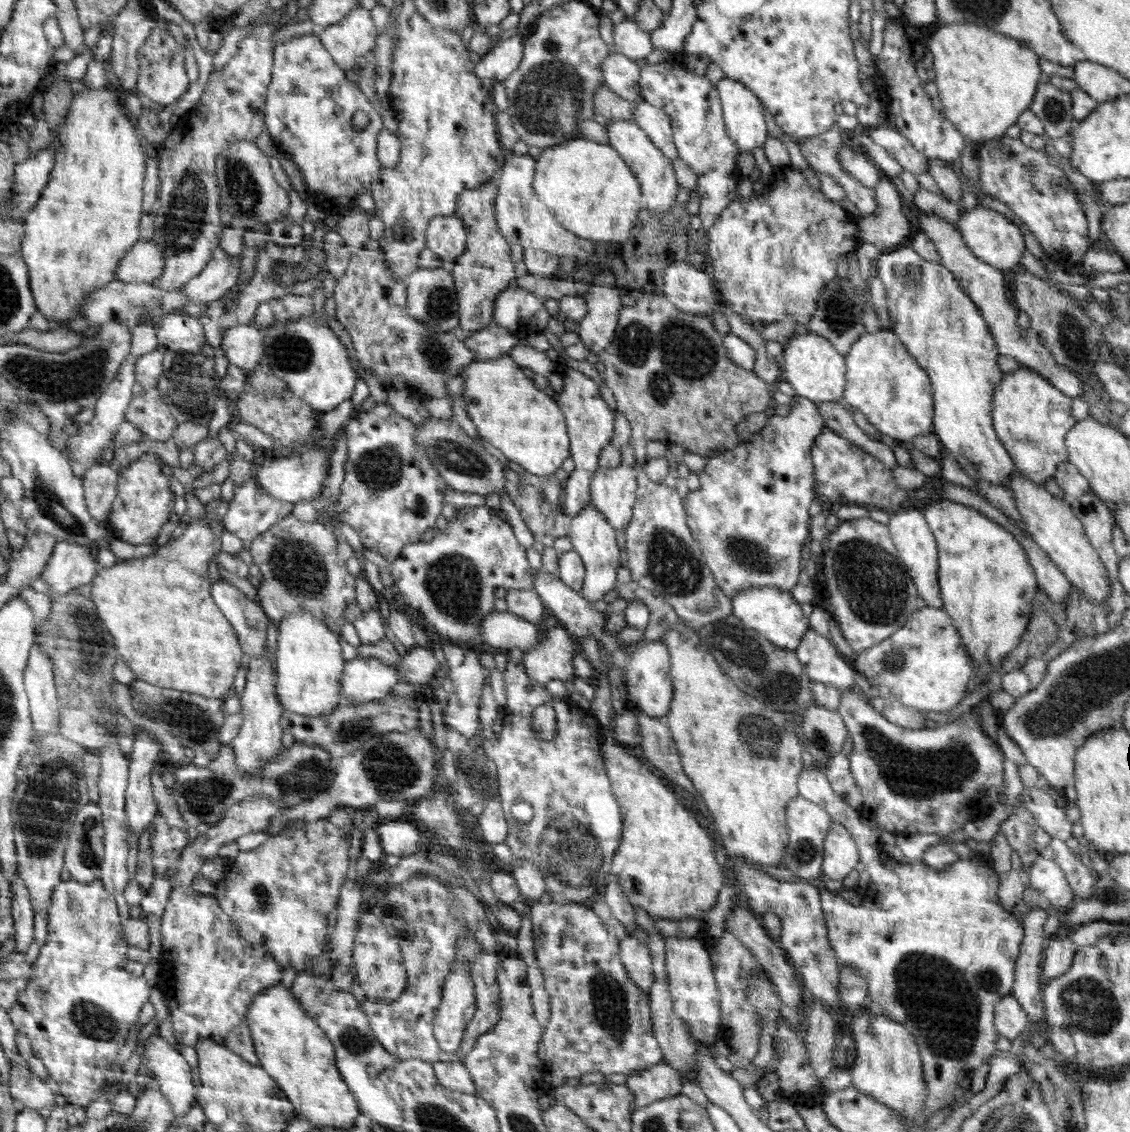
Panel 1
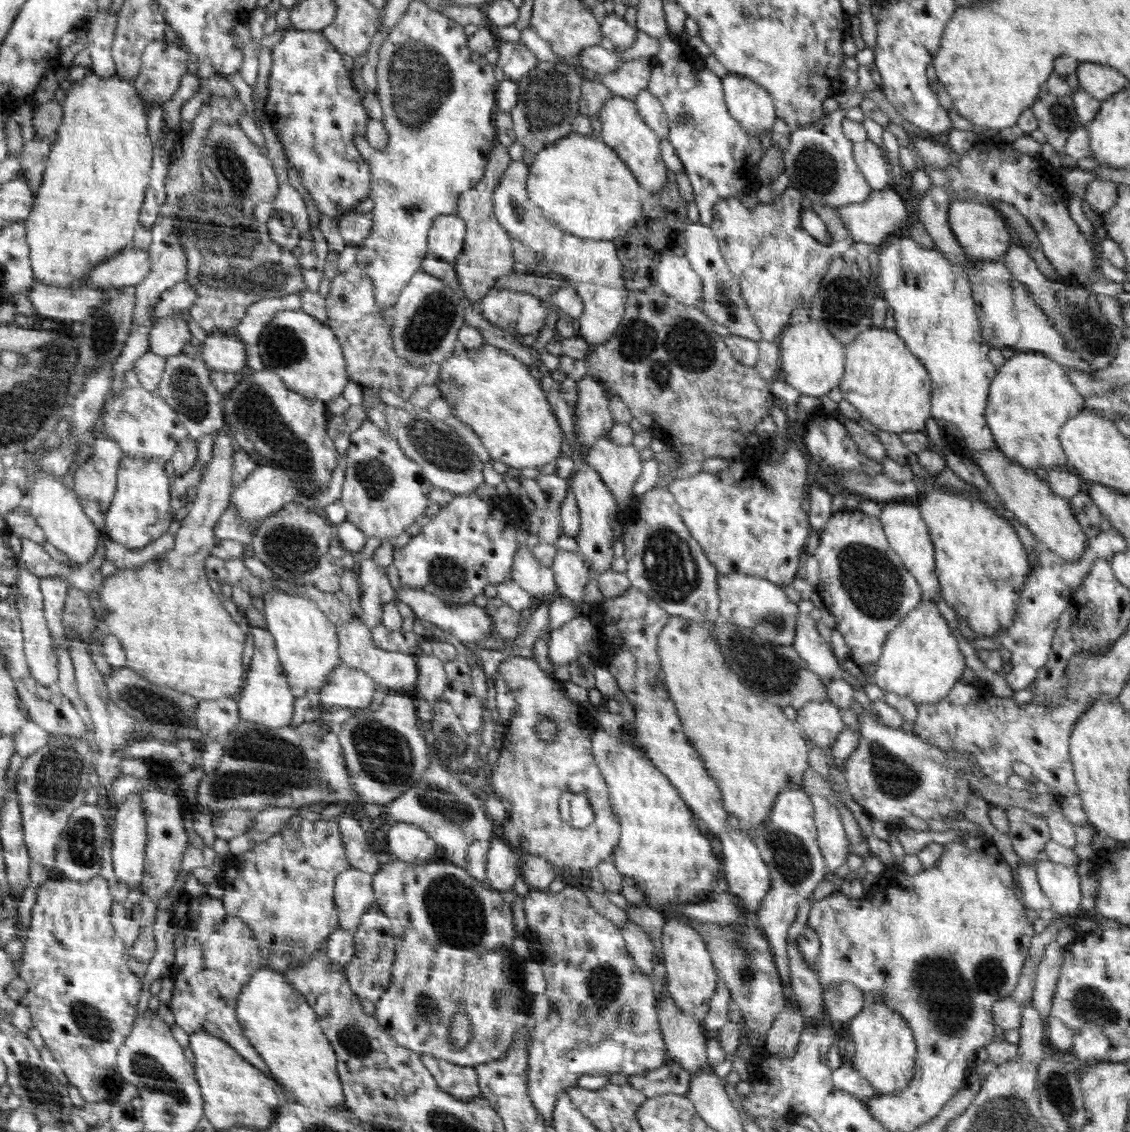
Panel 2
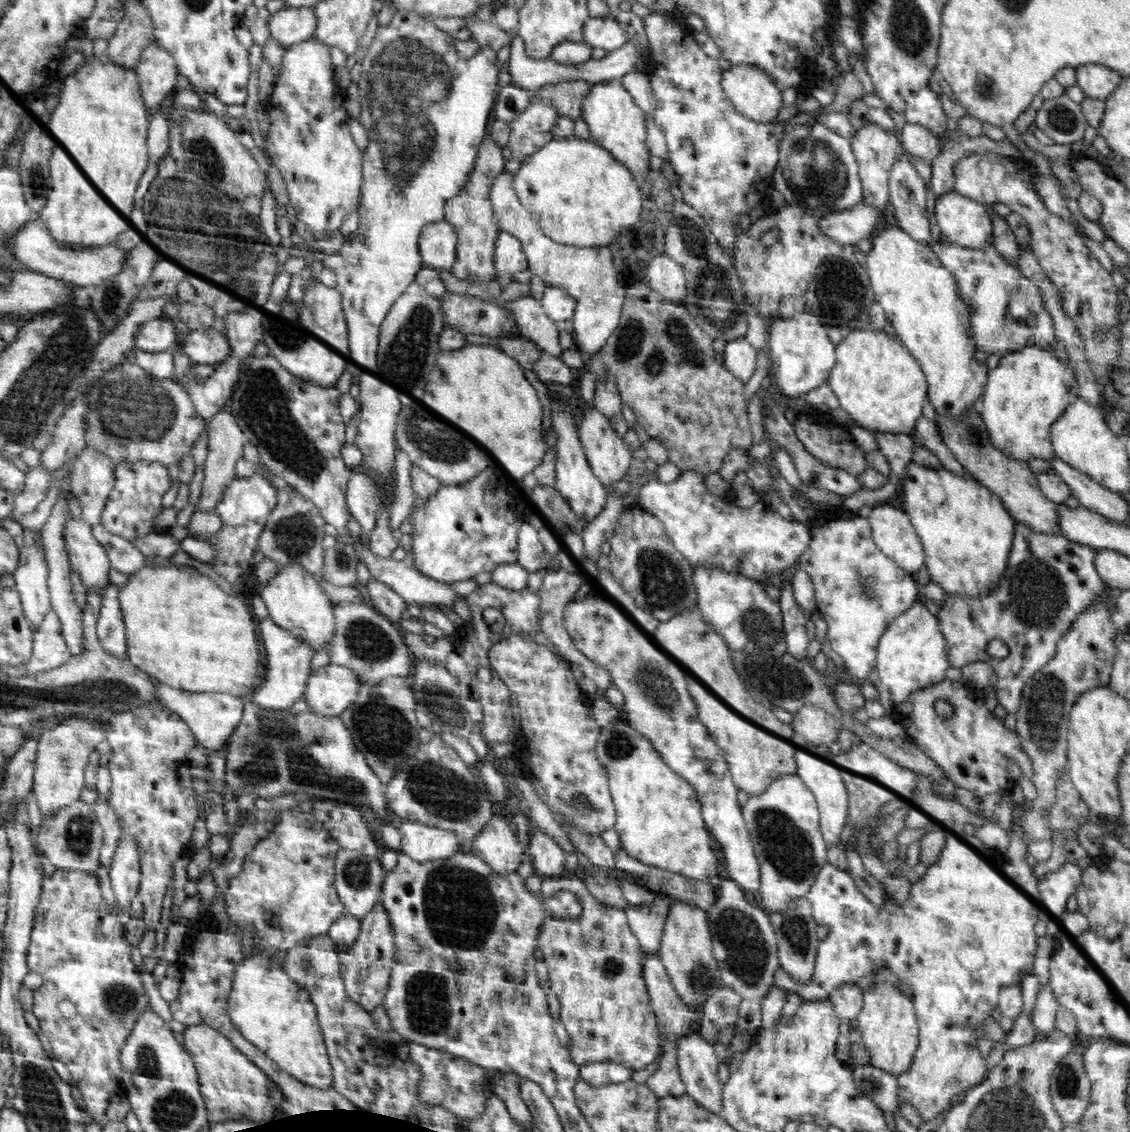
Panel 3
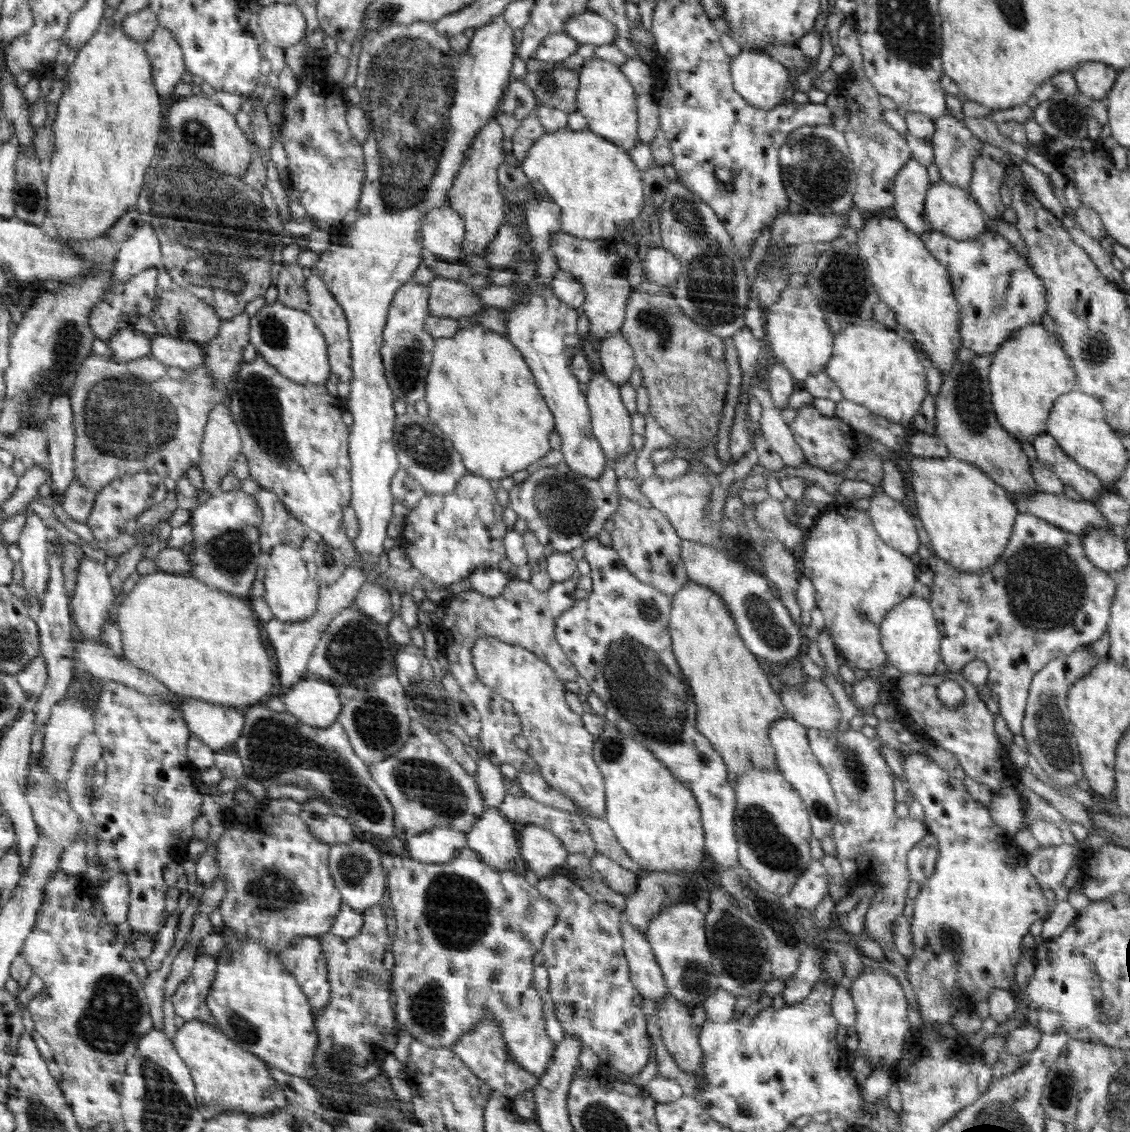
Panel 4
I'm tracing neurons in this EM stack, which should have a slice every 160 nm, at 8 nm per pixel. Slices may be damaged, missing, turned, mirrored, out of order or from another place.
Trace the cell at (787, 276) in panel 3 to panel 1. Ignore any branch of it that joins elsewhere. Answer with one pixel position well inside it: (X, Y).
(772, 254)

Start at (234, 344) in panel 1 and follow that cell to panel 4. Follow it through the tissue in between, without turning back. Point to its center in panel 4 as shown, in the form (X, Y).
(170, 351)

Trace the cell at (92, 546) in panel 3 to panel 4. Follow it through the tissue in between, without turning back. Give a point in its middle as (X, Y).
(93, 597)

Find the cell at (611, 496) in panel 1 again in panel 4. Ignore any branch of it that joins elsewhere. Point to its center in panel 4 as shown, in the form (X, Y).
(611, 424)

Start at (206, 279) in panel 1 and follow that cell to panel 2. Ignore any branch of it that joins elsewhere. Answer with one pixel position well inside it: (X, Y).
(182, 297)

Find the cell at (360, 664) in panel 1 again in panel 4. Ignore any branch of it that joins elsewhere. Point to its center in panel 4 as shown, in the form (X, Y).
(315, 702)

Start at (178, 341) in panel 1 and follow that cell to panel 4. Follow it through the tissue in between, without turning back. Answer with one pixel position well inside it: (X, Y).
(128, 345)

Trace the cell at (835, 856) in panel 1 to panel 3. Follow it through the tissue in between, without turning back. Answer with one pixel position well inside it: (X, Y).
(814, 766)

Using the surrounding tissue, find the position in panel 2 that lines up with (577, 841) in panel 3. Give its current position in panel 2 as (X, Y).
(573, 846)

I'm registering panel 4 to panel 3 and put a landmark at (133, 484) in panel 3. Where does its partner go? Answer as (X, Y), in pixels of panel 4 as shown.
(129, 489)

